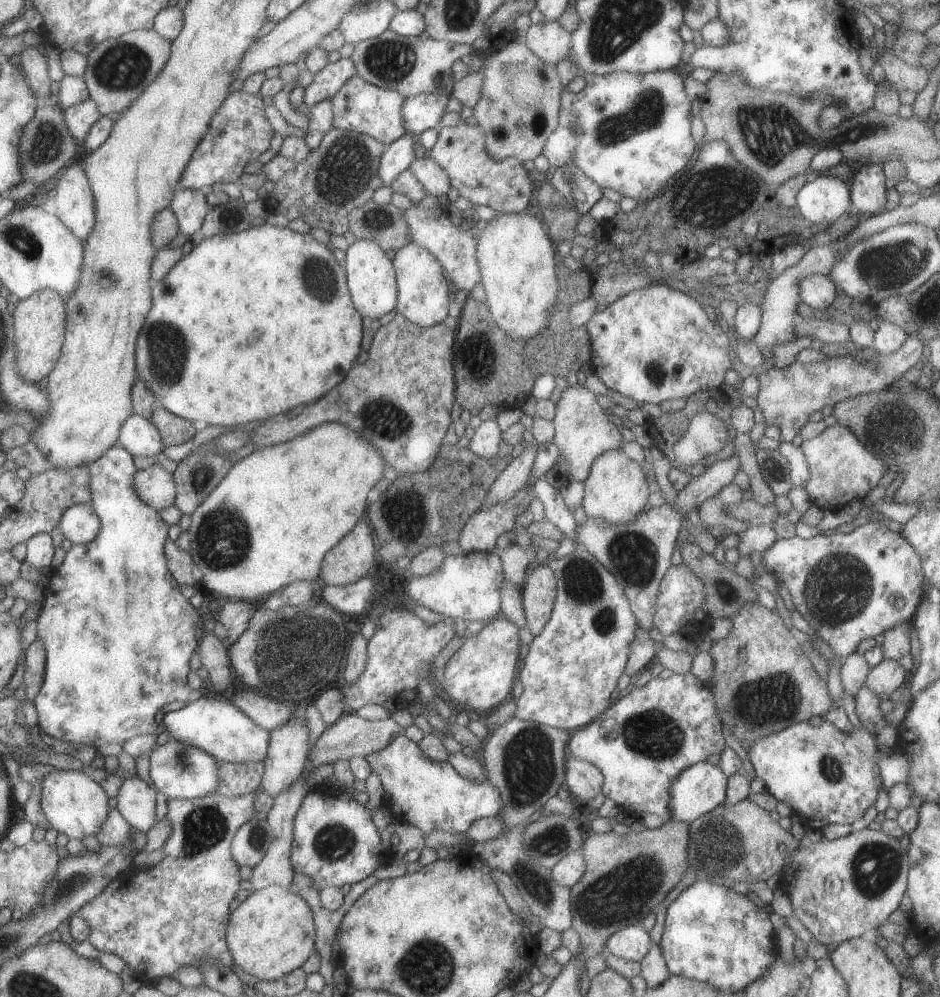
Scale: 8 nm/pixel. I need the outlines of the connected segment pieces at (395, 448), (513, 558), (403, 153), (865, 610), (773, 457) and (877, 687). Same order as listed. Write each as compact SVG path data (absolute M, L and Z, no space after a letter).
M396 313L391 322L388 322L386 325L380 326L379 330L375 332L375 335L372 337L371 345L368 351L368 358L363 364L355 365L354 368L351 368L347 375L337 384L333 386L331 390L329 390L324 397L318 399L312 405L305 405L301 408L301 412L297 414L297 416L293 416L293 418L272 418L267 421L263 421L261 426L257 426L255 429L251 431L251 440L250 444L256 446L257 449L261 447L275 445L278 443L283 443L297 436L301 436L301 434L305 434L305 432L309 432L309 430L313 430L313 428L317 428L317 425L324 423L335 423L335 424L345 424L347 428L351 428L357 436L361 436L361 440L365 440L367 438L367 442L371 442L375 448L377 448L377 452L381 454L381 460L385 462L387 466L393 468L397 474L401 475L403 473L409 472L426 472L429 469L429 466L435 460L435 454L437 454L437 450L442 446L444 442L444 436L447 432L447 429L452 424L452 419L450 416L451 404L455 401L454 398L454 371L453 371L453 344L454 344L454 333L445 326L443 323L438 323L432 325L431 327L419 327L413 322L409 322L401 316L401 314Z
M516 544L503 549L496 546L495 552L500 557L505 580L521 588L528 570L533 565L533 556L537 548L537 546L529 545L529 548L523 550Z
M405 134L386 146L386 150L379 156L379 168L377 168L377 176L383 187L389 187L395 176L401 174L415 160L417 142L418 136Z
M879 522L863 524L849 534L833 532L825 536L817 533L807 540L796 535L777 540L762 553L761 560L765 575L787 588L795 611L817 632L833 655L843 658L855 653L861 640L881 634L901 622L911 622L923 598L919 556L900 533L892 532Z
M755 449L754 454L761 477L769 490L776 497L786 496L792 488L787 460L777 450Z
M882 659L877 666L869 668L864 686L873 694L886 694L895 691L908 678L908 674L895 660Z

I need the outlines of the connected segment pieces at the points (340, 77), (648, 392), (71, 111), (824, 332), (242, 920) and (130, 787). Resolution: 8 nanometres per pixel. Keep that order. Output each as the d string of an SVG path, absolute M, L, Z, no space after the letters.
M340 58L336 62L328 63L313 74L311 84L304 89L303 102L308 108L330 100L335 92L354 76L354 66L350 58Z
M652 283L646 288L633 290L629 294L617 298L605 310L594 313L583 328L587 330L589 336L590 369L592 373L597 376L607 389L618 392L636 403L659 405L661 402L670 399L687 399L691 394L698 391L720 389L720 384L724 381L723 376L725 376L727 368L731 367L731 362L729 361L729 338L721 330L719 324L713 323L707 318L707 314L705 314L700 304L694 300L693 296L685 296L685 294L669 288L666 284L657 285Z
M87 98L87 100L83 100L83 102L79 102L77 105L62 109L62 116L69 134L80 145L85 140L89 128L101 115L97 110L95 102Z
M798 319L795 323L795 334L798 334L798 337L808 336L812 339L818 339L824 344L844 344L850 341L849 327L836 323L835 320Z
M267 886L251 891L247 898L230 912L225 941L237 970L255 976L259 980L276 980L302 967L314 952L315 930L311 910L300 895L291 893L283 886Z
M137 775L122 780L112 802L121 817L135 830L147 833L155 824L156 790Z

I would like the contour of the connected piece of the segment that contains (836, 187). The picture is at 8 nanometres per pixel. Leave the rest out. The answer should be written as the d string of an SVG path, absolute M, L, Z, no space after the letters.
M831 176L810 179L796 195L796 208L803 224L831 224L852 212L850 186Z

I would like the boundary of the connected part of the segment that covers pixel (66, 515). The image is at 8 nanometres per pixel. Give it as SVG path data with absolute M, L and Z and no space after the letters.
M89 504L74 505L61 514L58 528L70 543L88 544L99 532L99 518Z

